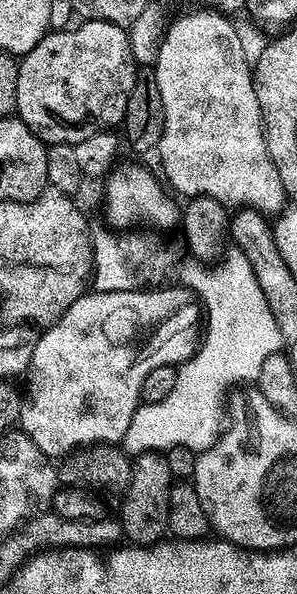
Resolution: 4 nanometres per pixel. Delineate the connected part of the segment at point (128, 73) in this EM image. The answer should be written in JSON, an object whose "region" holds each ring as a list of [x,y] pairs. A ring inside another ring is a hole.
{"region":[[[90,21],[67,31],[52,31],[30,53],[19,60],[16,115],[46,145],[75,144],[99,131],[116,129],[124,122],[126,101],[138,78],[138,66],[131,55],[128,32],[106,21]]]}

